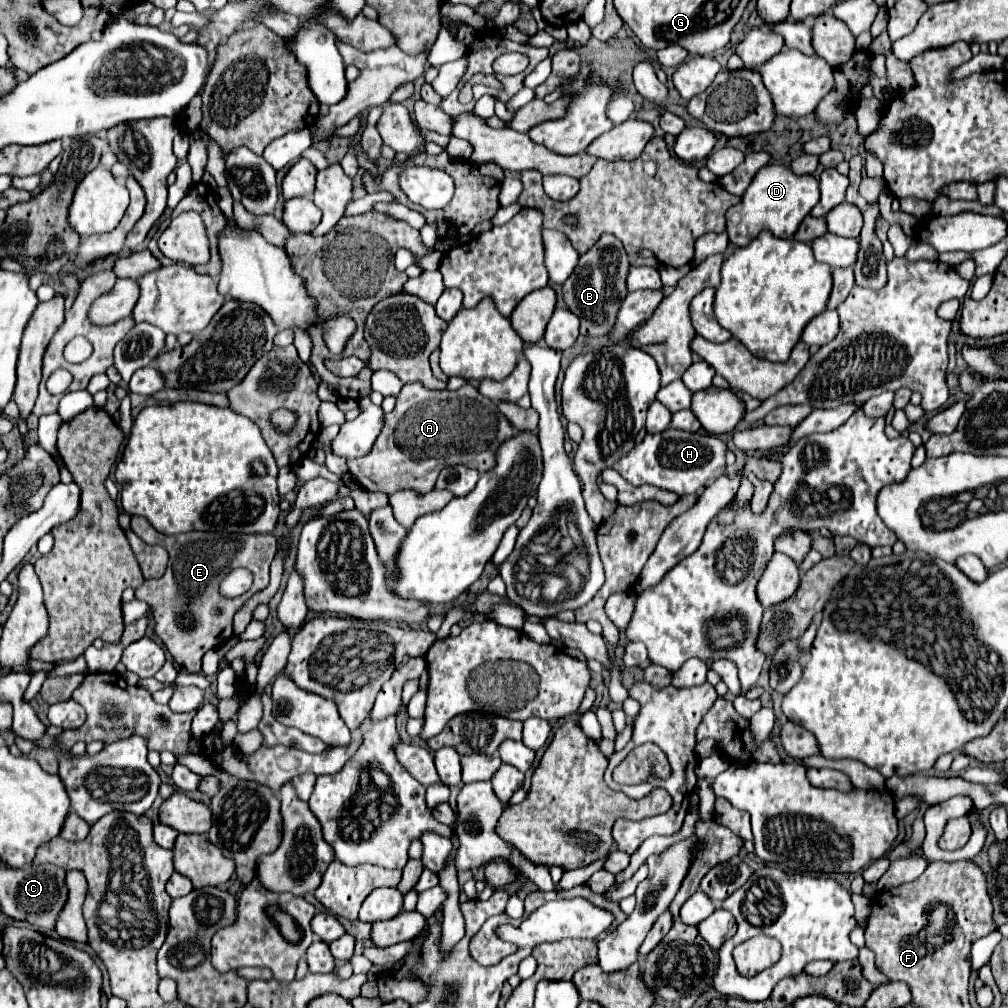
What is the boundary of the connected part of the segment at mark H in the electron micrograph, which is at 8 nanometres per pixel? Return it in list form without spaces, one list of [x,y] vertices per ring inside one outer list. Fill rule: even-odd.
[[[667,428],[659,434],[647,434],[641,444],[637,444],[627,456],[623,456],[613,468],[633,486],[651,484],[663,490],[671,490],[679,496],[697,494],[707,482],[715,480],[725,472],[727,444],[713,434],[703,432],[683,432]]]

